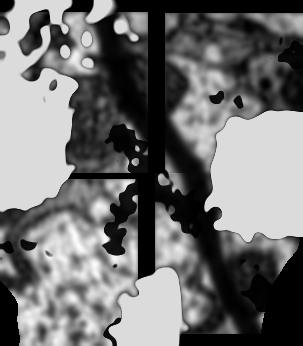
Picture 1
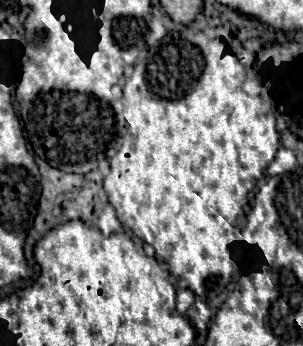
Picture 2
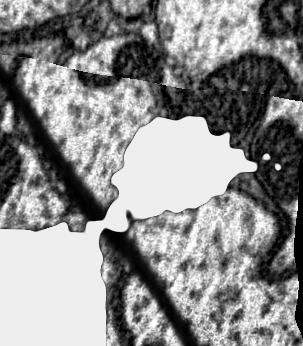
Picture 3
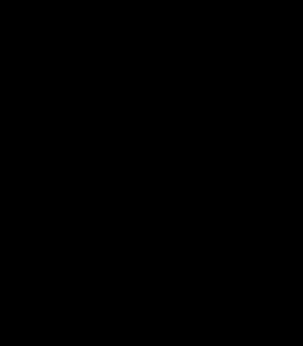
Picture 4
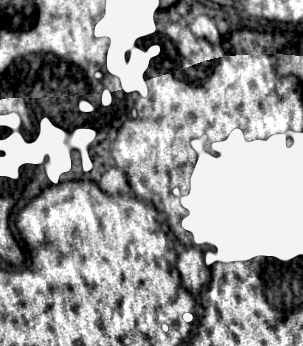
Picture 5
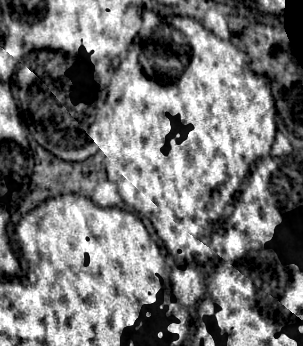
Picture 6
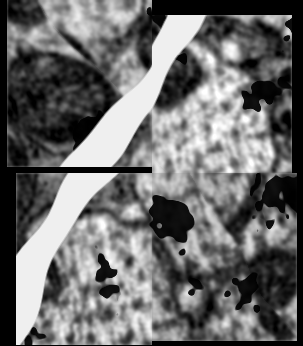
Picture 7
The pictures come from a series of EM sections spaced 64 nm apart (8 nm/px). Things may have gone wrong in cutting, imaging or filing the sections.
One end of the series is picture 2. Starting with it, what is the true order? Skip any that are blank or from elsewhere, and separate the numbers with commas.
2, 1, 7, 6, 5, 3

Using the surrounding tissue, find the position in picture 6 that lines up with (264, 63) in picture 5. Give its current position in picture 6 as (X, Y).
(234, 56)

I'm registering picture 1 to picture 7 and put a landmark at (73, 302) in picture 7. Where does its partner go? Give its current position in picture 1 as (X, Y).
(44, 291)

